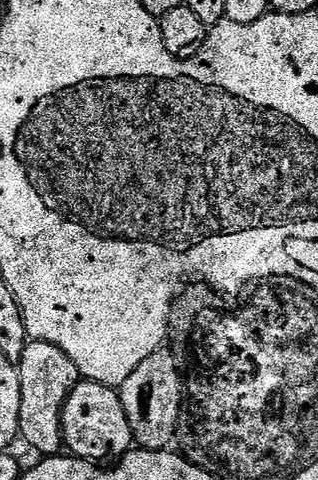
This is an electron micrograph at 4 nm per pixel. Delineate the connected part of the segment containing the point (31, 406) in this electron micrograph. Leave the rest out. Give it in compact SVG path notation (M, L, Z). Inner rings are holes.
M28 341L17 363L21 380L21 420L19 432L39 456L55 456L63 444L63 409L73 388L79 383L79 369L61 348L48 342Z

